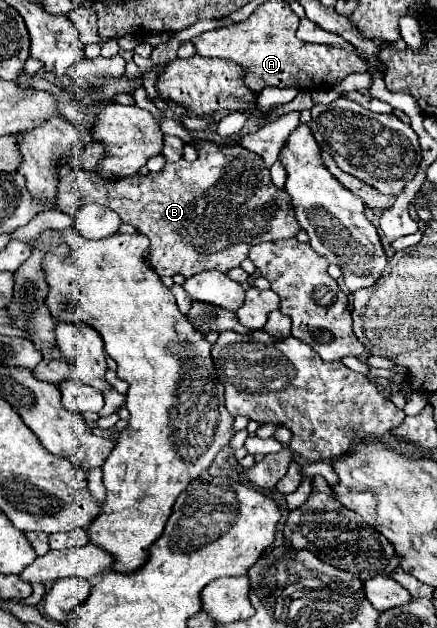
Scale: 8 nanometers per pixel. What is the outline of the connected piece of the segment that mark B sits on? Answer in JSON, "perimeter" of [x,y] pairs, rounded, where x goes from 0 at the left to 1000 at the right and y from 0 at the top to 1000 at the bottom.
{"perimeter":[[[444,221],[444,231],[453,240],[449,256],[430,260],[412,253],[398,260],[380,260],[375,269],[362,275],[238,288],[220,275],[174,269],[137,285],[137,336],[165,342],[174,339],[174,333],[188,333],[201,323],[229,323],[238,330],[252,330],[275,342],[279,355],[307,358],[316,371],[343,381],[339,422],[362,438],[412,435],[421,441],[439,441],[471,428],[499,428],[508,435],[522,435],[526,428],[549,425],[558,412],[568,412],[577,390],[636,381],[668,381],[691,368],[677,352],[677,342],[668,339],[668,326],[659,326],[659,307],[650,307],[650,301],[622,291],[613,266],[604,263],[604,256],[595,256],[595,250],[586,250],[586,244],[545,231],[499,231],[471,221]]]}

